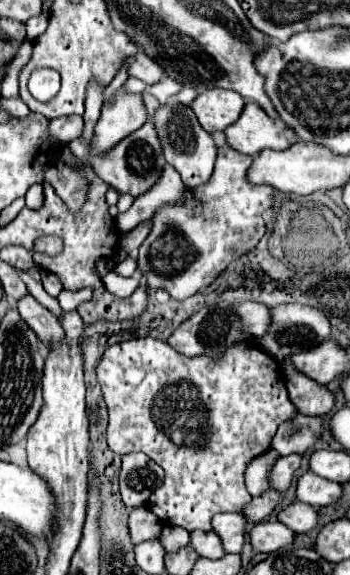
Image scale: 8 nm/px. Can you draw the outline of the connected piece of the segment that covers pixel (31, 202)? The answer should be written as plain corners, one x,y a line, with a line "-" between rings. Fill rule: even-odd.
36,183
28,189
26,193
26,207
28,209
40,209
44,205
44,189
42,189
42,183

